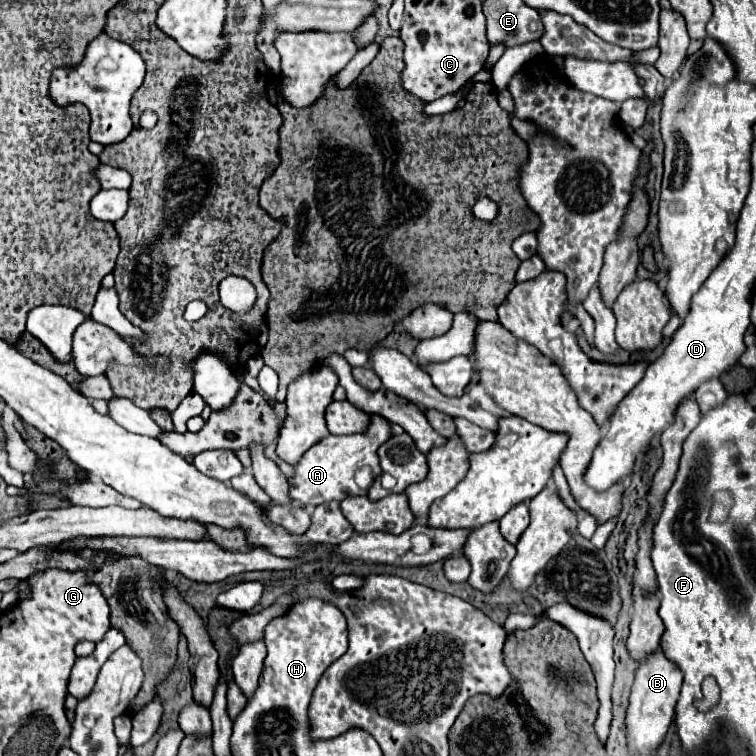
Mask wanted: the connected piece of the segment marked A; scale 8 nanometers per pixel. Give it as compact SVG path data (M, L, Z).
M374 415L372 423L368 427L366 433L360 435L342 435L342 437L334 437L328 435L322 441L318 441L316 445L312 445L302 459L298 461L298 465L294 467L294 475L288 477L290 481L290 499L298 501L302 505L320 505L326 501L342 501L346 497L352 495L362 495L362 491L358 489L356 481L354 481L354 473L360 467L372 467L372 471L376 475L380 475L380 465L378 465L378 447L390 437L390 425L386 419Z

